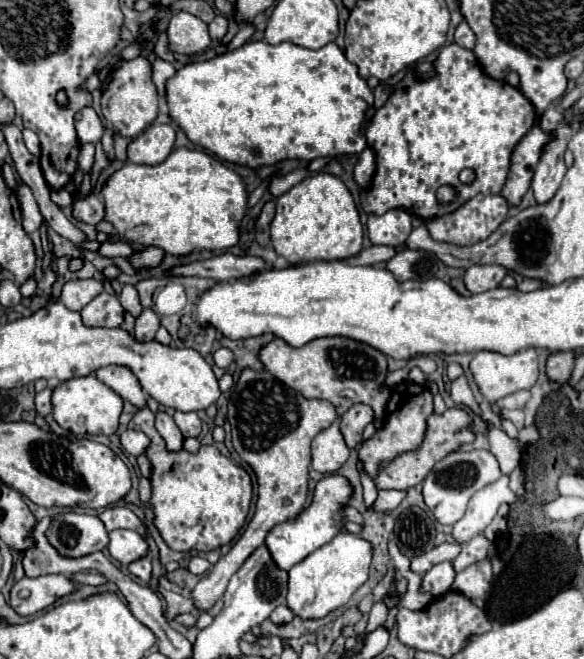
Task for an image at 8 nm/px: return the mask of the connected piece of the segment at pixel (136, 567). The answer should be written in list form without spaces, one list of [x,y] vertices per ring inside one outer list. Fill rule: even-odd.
[[[142,557],[142,559],[138,559],[138,561],[132,561],[132,563],[128,565],[128,571],[130,571],[132,575],[136,575],[138,579],[150,583],[150,577],[152,577],[152,563],[150,563],[148,557]]]

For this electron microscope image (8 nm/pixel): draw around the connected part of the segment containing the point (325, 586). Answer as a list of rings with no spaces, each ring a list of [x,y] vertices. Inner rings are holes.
[[[338,533],[330,543],[310,553],[302,563],[288,571],[288,607],[300,619],[322,619],[338,607],[346,605],[360,585],[368,579],[372,561],[372,545],[358,535]]]

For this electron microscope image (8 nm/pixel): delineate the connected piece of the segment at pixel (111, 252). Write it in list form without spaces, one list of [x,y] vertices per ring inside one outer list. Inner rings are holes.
[[[118,241],[118,243],[104,243],[98,253],[104,257],[130,257],[136,253],[136,249],[126,241]]]

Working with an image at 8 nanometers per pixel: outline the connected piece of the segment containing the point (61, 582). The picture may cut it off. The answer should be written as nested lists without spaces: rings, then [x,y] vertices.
[[[40,575],[34,579],[22,577],[10,591],[10,605],[18,615],[26,617],[50,607],[72,591],[74,583],[64,575]]]

